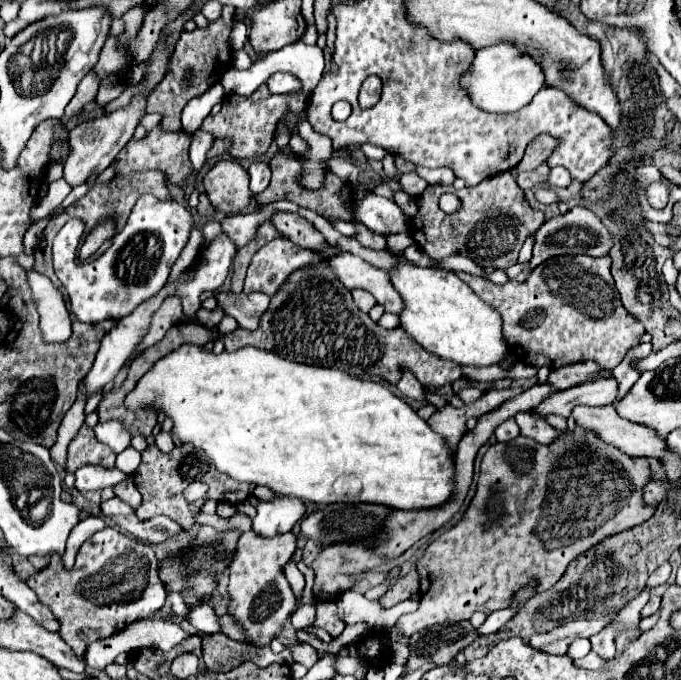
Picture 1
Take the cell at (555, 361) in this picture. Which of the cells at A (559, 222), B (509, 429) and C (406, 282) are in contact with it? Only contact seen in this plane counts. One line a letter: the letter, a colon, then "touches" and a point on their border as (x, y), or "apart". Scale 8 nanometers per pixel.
A: touches (569, 254)
B: apart
C: touches (489, 305)

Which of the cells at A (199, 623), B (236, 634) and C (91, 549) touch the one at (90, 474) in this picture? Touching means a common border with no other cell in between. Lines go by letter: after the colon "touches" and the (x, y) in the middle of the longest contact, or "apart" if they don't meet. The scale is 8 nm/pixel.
A: apart
B: apart
C: apart

